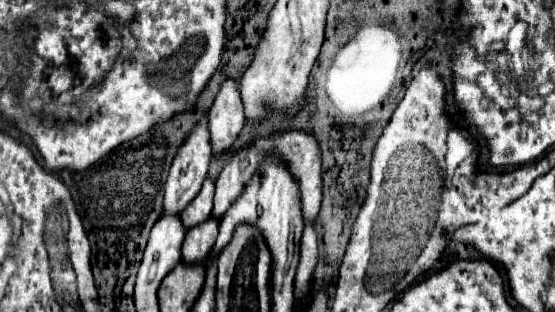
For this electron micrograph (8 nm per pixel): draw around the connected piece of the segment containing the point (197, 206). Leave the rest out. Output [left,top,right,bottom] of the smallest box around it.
[183,177,215,229]

